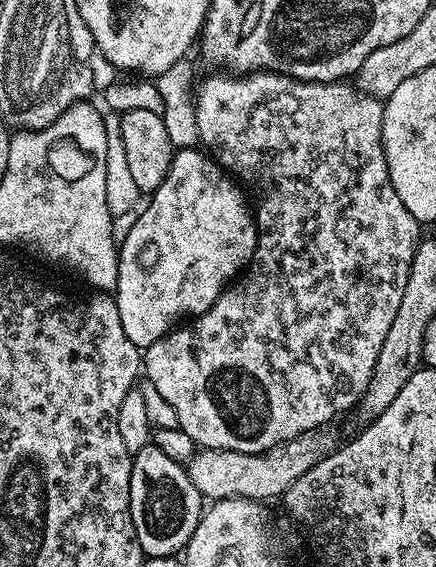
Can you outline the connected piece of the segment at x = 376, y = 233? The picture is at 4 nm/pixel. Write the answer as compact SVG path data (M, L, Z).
M245 72L240 76L225 74L211 75L202 84L201 91L196 91L197 134L201 137L200 145L234 179L253 189L253 194L257 197L257 246L244 273L222 290L209 310L196 315L194 322L197 323L194 326L182 325L180 328L174 328L144 351L143 374L144 377L149 377L154 392L173 409L173 414L177 417L176 425L183 432L187 432L187 436L191 436L191 440L196 442L198 447L262 454L264 450L298 438L309 430L328 427L328 422L336 414L341 414L352 406L354 409L360 403L365 390L371 384L375 362L379 360L379 348L383 348L383 340L391 329L391 323L395 321L395 311L403 301L403 288L407 288L411 260L417 251L419 223L415 216L411 216L411 212L407 212L407 208L403 208L403 200L399 200L399 192L395 192L391 184L381 135L385 111L382 99L373 97L356 85L348 86L350 83L345 80L301 82L298 78L289 78L286 74L276 72Z

